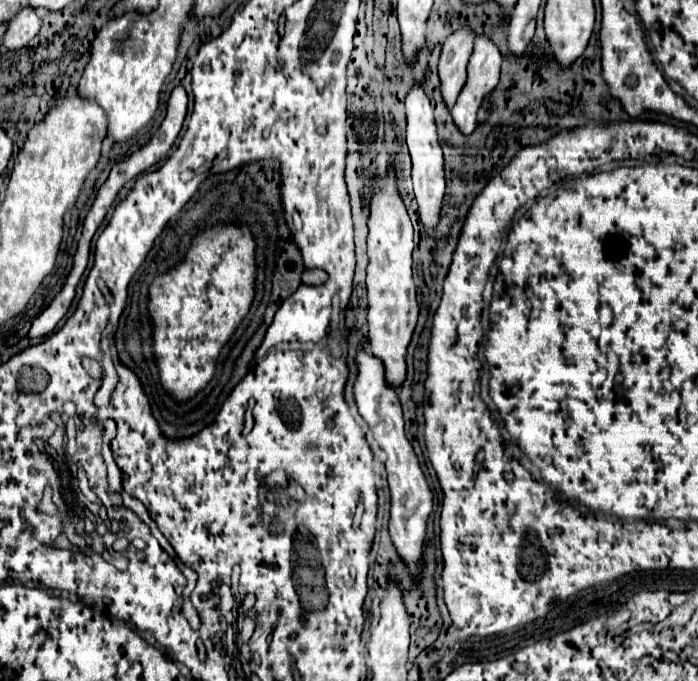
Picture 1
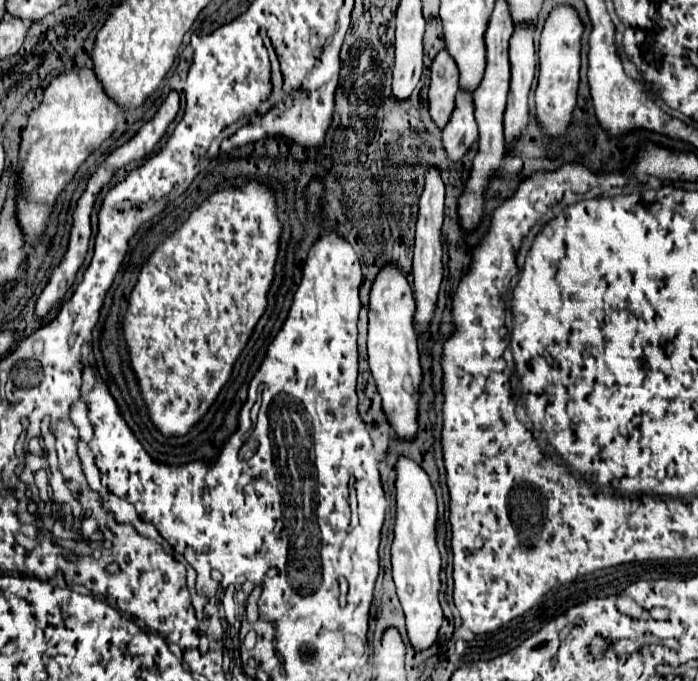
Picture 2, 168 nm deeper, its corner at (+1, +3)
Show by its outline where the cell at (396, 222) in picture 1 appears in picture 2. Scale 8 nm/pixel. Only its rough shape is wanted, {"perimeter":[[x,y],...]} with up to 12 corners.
{"perimeter":[[384,264],[370,290],[368,362],[396,436],[416,434],[416,302]]}

